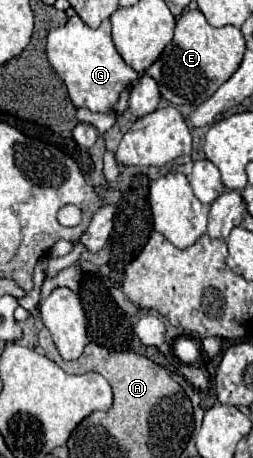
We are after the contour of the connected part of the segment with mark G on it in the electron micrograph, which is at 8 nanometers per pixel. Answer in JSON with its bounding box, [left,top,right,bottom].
[48,16,138,112]

